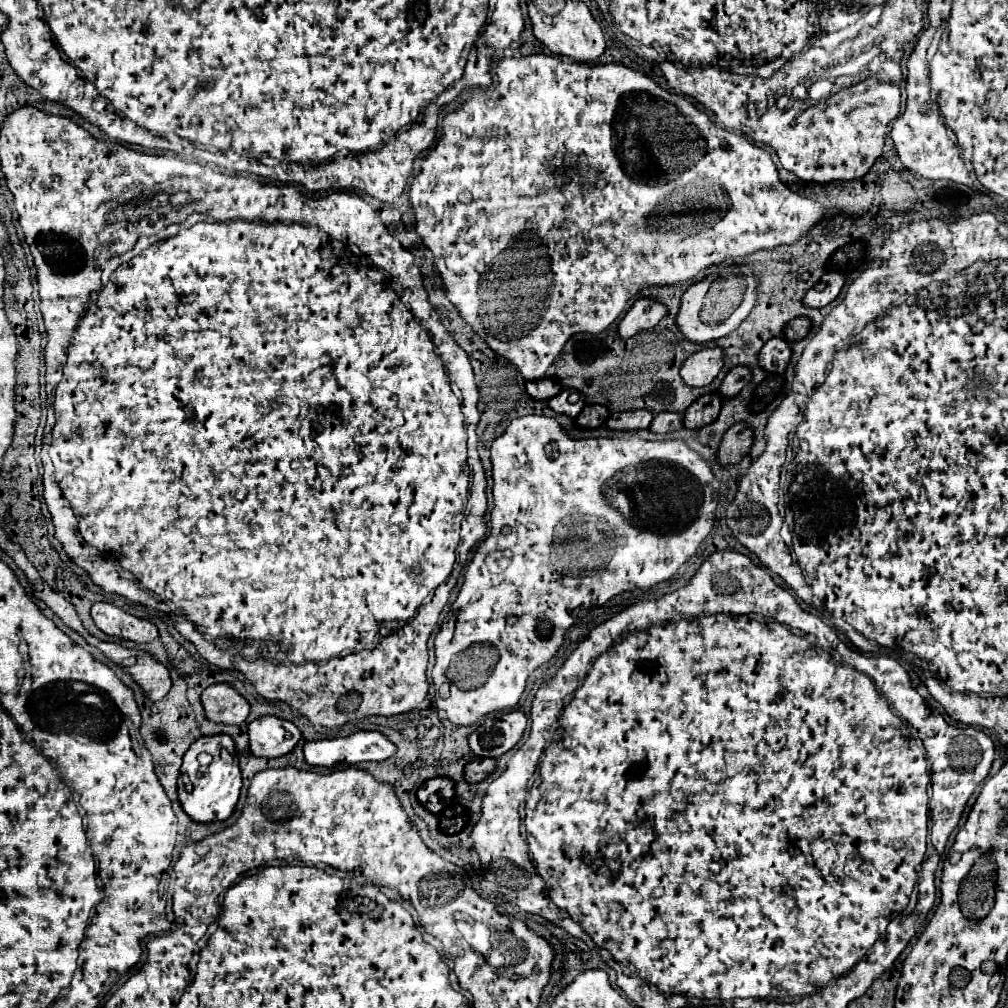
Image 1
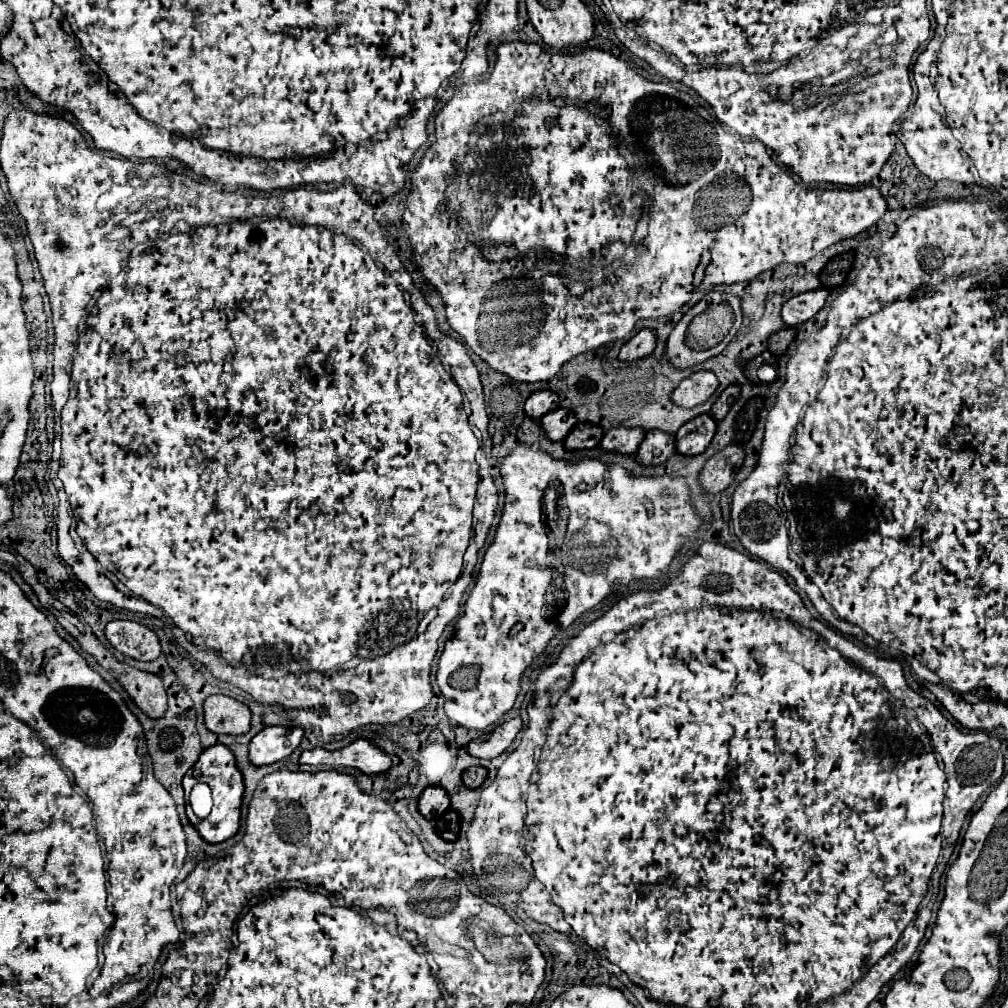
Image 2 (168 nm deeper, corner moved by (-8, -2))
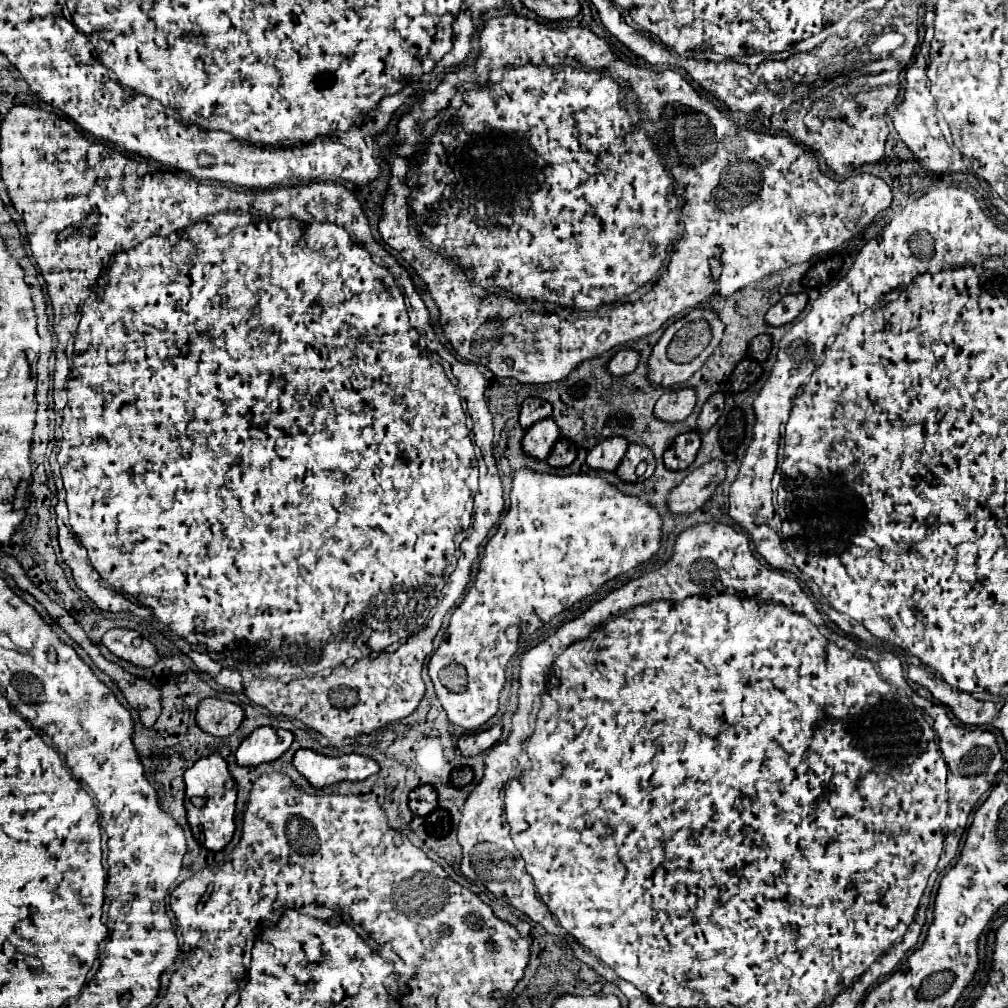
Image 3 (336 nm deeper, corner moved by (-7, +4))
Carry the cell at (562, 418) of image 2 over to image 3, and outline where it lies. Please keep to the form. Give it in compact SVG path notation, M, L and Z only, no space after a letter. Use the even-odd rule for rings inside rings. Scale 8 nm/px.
M550 418L534 424L522 438L522 450L524 454L528 454L530 458L536 460L546 460L552 446L556 444L560 436L560 430L556 426L556 422L550 422Z

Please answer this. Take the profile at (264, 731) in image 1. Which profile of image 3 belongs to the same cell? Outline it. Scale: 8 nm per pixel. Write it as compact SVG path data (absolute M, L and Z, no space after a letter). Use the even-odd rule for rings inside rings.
M262 726L250 732L236 750L238 766L258 766L278 760L292 744L294 736L288 730Z

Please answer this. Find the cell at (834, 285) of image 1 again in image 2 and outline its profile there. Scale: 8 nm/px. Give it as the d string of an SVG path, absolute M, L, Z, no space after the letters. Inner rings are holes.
M817 288L817 290L793 296L791 300L787 300L783 304L783 312L781 312L783 322L787 326L799 326L799 324L807 322L825 306L829 296L831 296L831 290L827 290L827 288Z

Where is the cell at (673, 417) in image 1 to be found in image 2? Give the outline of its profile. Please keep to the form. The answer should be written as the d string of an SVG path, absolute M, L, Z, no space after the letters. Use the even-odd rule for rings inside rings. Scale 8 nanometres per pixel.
M649 430L649 434L645 434L637 450L637 460L651 466L665 462L673 454L675 454L675 436L663 430Z

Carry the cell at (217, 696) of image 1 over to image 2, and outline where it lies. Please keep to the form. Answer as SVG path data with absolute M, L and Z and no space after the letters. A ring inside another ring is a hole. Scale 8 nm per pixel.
M209 696L205 700L205 726L213 734L245 734L249 732L251 710L231 696Z

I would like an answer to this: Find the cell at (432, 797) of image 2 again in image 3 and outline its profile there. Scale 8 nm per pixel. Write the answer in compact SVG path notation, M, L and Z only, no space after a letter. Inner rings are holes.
M418 786L410 792L410 802L408 802L410 810L416 816L426 816L430 814L436 806L438 806L438 798L436 798L436 790L432 790L432 786Z

